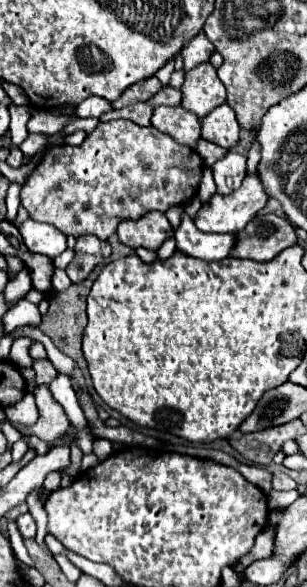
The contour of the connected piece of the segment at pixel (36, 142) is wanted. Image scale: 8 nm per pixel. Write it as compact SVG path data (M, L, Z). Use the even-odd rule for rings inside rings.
M28 134L27 138L19 146L20 150L22 150L22 153L24 154L23 163L46 147L48 137L49 136L46 134Z

